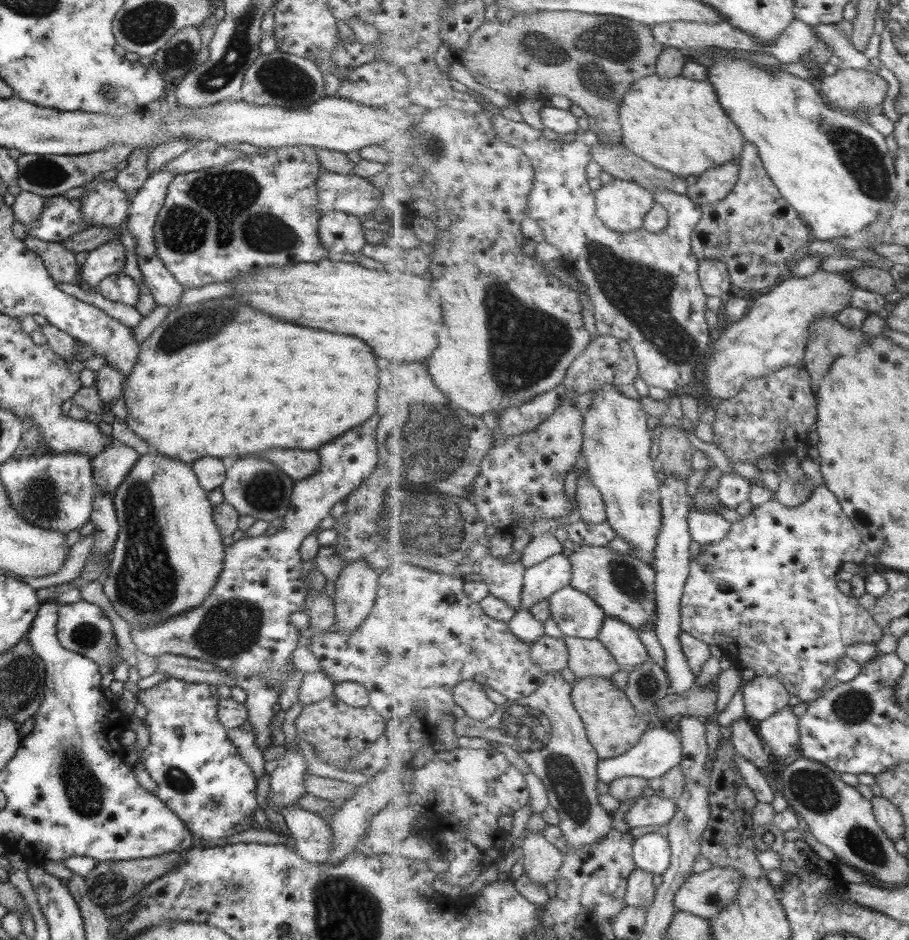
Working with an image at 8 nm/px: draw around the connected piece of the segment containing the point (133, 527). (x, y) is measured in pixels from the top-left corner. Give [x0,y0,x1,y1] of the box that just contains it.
[102,451,224,626]

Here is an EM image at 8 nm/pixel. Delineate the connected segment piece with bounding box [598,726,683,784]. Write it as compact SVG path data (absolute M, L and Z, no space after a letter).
M668 726L651 727L644 732L644 736L628 753L600 760L598 762L598 777L607 784L627 776L654 779L665 773L672 773L683 758L682 752L683 745L680 733L676 733Z

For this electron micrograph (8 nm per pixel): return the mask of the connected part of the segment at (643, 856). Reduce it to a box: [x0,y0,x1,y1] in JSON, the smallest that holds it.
[633,833,672,876]

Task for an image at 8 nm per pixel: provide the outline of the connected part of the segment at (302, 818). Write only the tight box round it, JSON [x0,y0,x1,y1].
[273,805,333,864]

